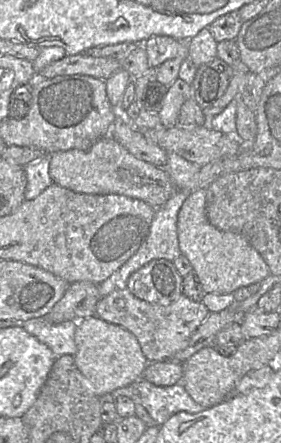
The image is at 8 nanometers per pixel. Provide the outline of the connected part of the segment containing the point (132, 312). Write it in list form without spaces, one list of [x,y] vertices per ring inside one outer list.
[[[127,288],[115,290],[101,297],[95,310],[97,317],[131,332],[139,342],[148,362],[172,360],[176,353],[187,346],[193,332],[209,314],[202,301],[193,301],[183,294],[176,301],[161,305],[141,300]]]

